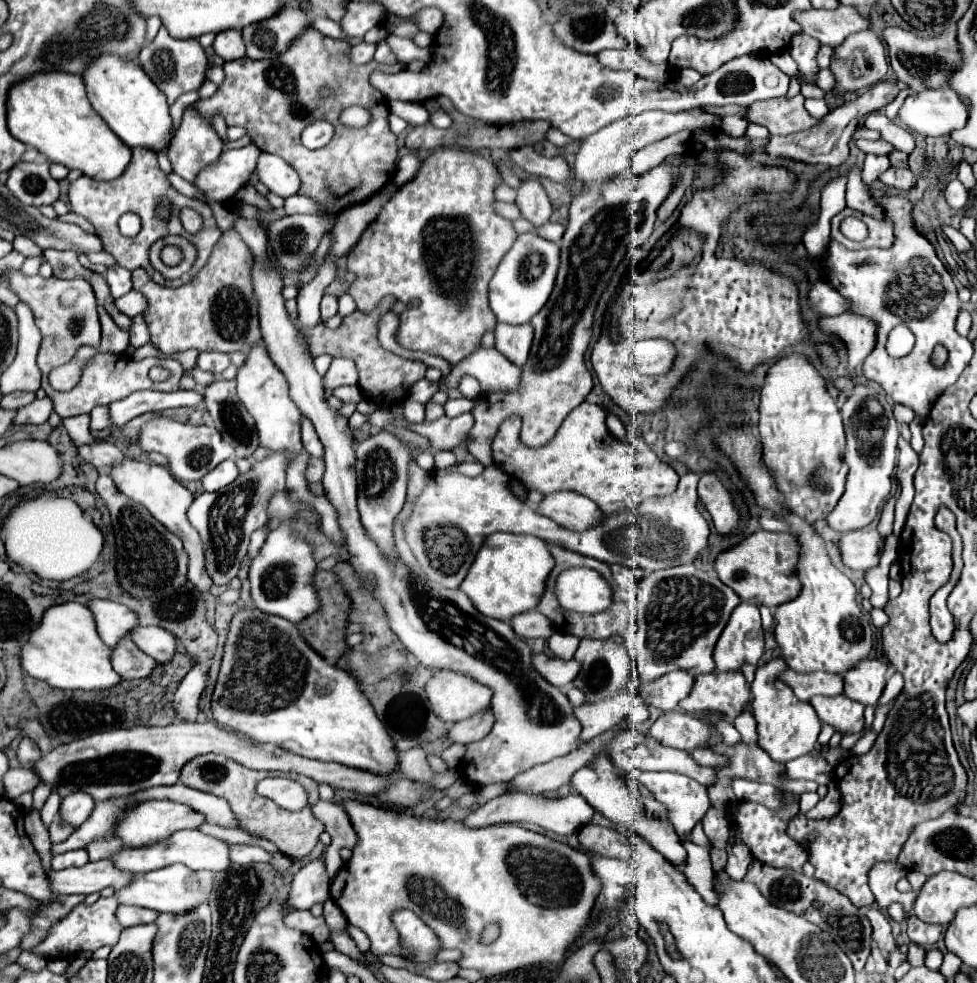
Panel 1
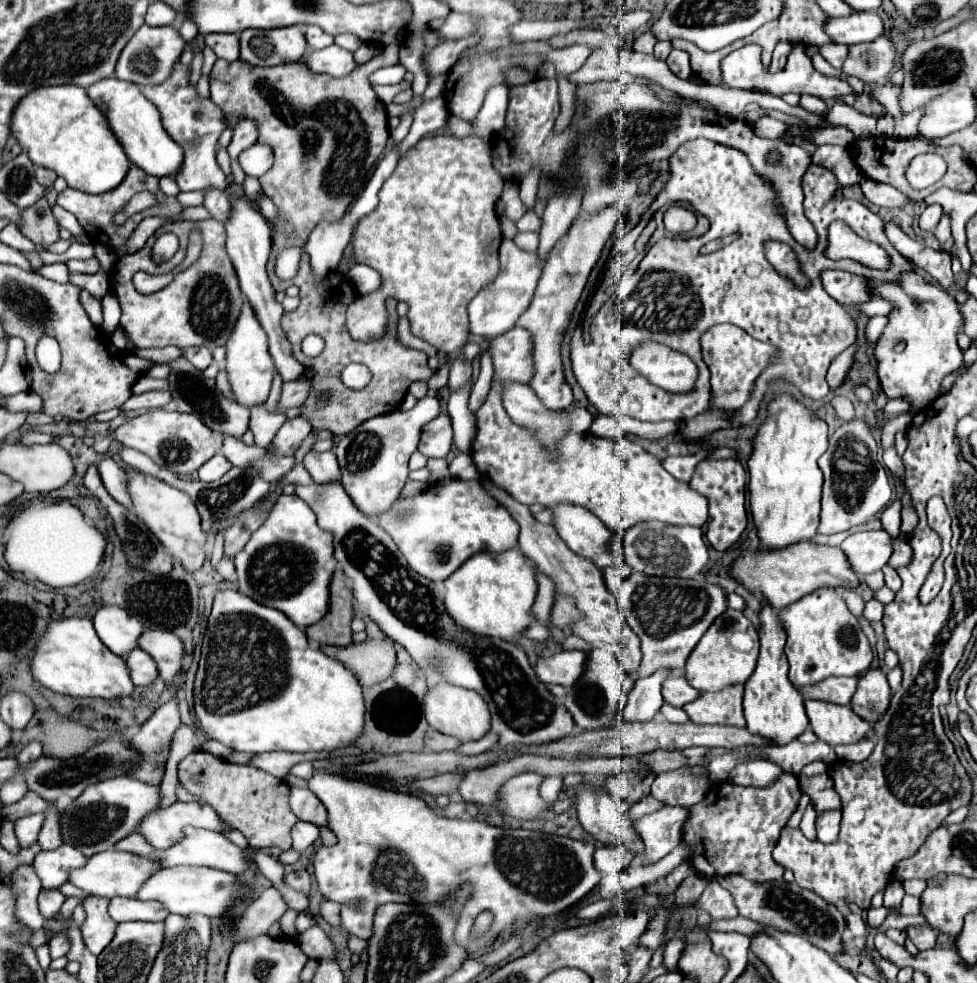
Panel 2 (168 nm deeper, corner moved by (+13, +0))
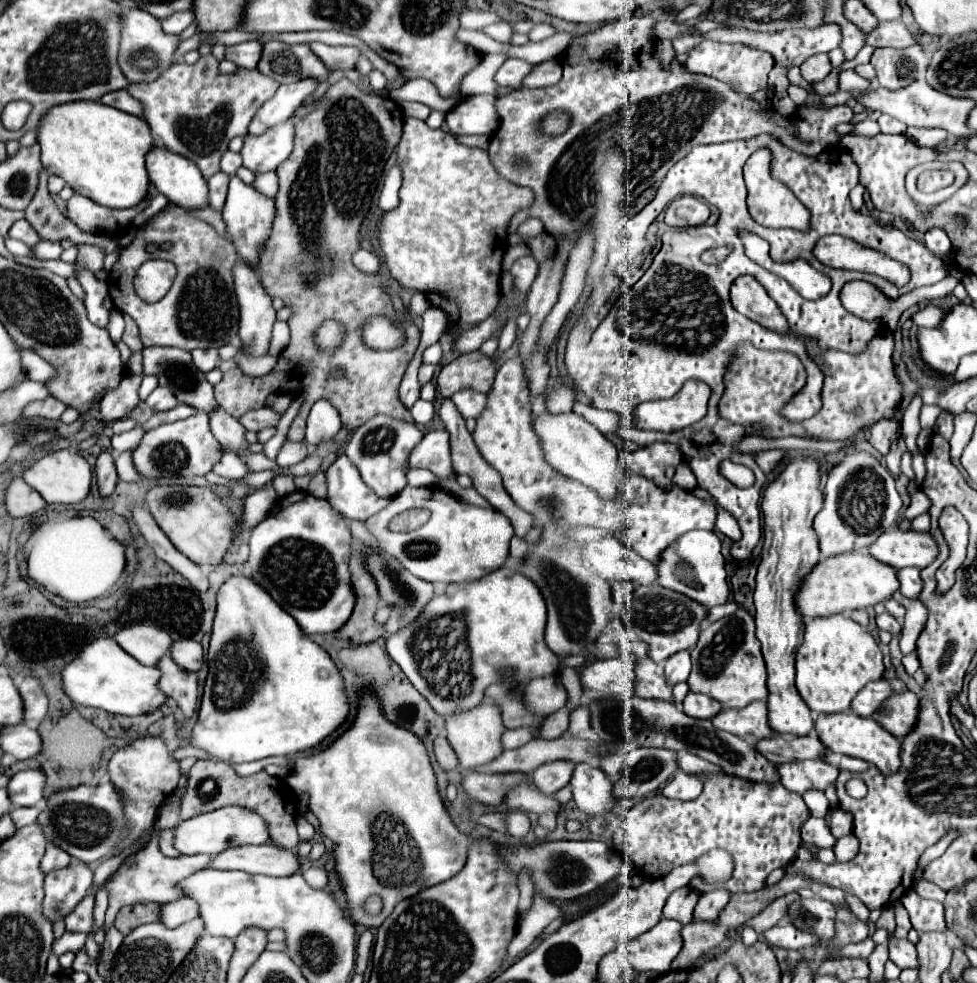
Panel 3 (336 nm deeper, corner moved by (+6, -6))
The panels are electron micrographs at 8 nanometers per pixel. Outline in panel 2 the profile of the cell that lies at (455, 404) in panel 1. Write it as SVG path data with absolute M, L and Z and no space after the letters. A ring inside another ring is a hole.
M424 397L410 411L396 409L392 413L364 421L358 425L358 429L350 431L336 443L334 453L340 465L340 481L358 511L370 519L376 519L378 515L386 513L394 501L398 501L400 491L408 481L408 459L418 447L420 429L438 415L440 401L436 397Z

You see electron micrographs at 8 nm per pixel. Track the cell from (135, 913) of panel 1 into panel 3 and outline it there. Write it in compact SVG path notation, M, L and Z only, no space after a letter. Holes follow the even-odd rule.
M189 897L161 907L161 923L165 923L167 927L179 927L197 917L199 917L199 905L195 899L189 899Z

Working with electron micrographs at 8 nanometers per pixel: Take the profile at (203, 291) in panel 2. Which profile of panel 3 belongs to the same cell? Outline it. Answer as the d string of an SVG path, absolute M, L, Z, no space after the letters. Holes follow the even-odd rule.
M171 207L155 215L141 231L135 233L131 245L121 251L117 263L107 273L105 283L115 307L137 321L143 347L171 345L185 351L193 351L197 347L201 349L221 347L237 337L239 311L237 311L237 299L233 295L233 275L231 275L235 261L237 251L229 239L217 235L217 231L209 223L193 217L189 211L181 207ZM166 242L171 243L171 249L158 249L153 253L145 251L147 243ZM153 257L175 263L177 277L165 299L149 305L133 293L133 275L137 273L137 267L141 267L141 263Z

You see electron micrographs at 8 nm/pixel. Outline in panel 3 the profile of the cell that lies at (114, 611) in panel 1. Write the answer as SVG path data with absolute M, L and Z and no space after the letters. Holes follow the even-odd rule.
M133 625L133 627L121 629L115 635L115 639L139 663L145 663L151 667L155 667L161 657L169 655L173 645L173 639L169 637L169 633L153 625Z

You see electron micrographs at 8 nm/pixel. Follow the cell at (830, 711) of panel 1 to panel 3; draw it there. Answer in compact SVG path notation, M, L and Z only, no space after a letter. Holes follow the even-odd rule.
M845 711L841 715L819 715L815 729L825 747L829 747L829 751L833 753L863 759L875 765L883 775L893 775L901 767L901 741L895 735L889 735L889 731L873 719L859 717L853 711Z

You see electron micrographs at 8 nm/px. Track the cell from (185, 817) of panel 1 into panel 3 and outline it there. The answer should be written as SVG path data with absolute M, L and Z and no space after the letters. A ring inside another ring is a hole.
M221 807L213 813L197 815L193 819L187 819L185 823L179 823L175 829L175 847L183 855L197 855L197 853L207 853L207 855L217 855L229 847L241 847L241 845L261 845L269 841L269 827L265 819L255 813L253 809L247 807Z

